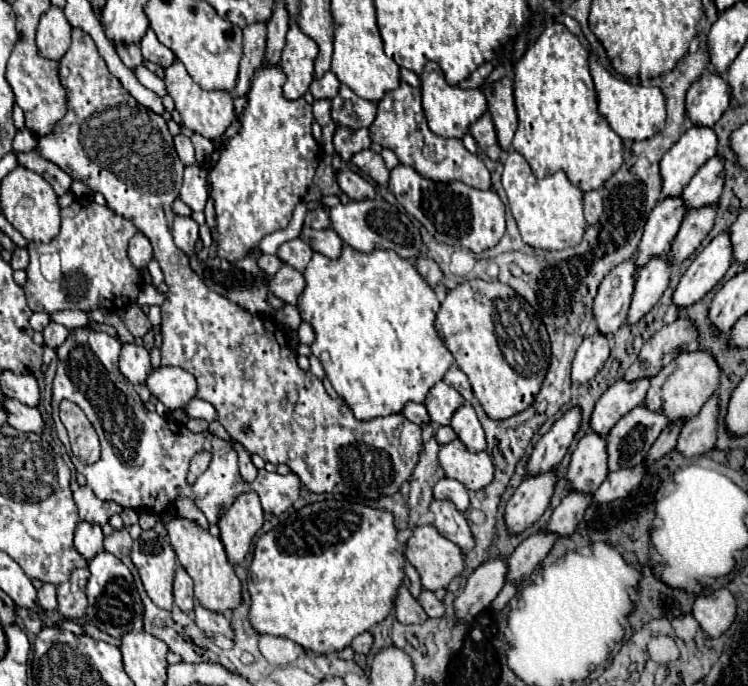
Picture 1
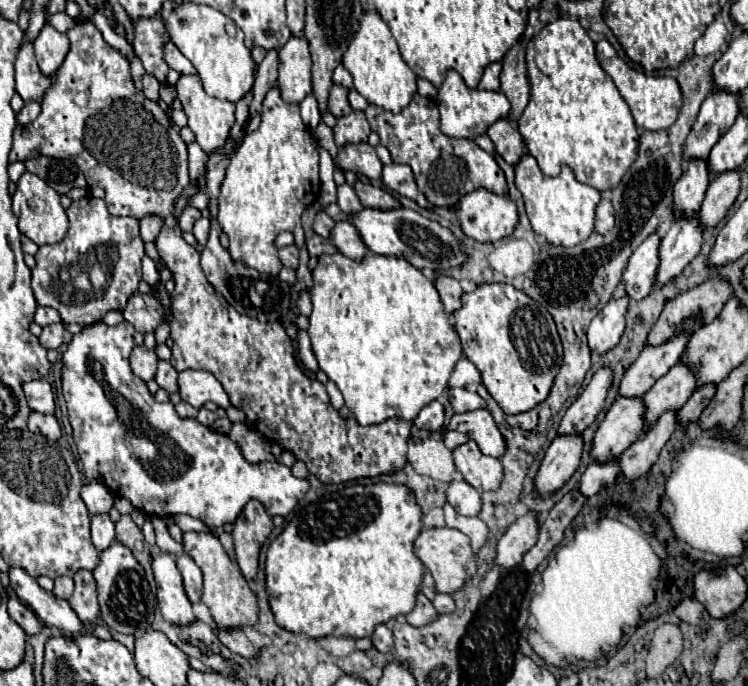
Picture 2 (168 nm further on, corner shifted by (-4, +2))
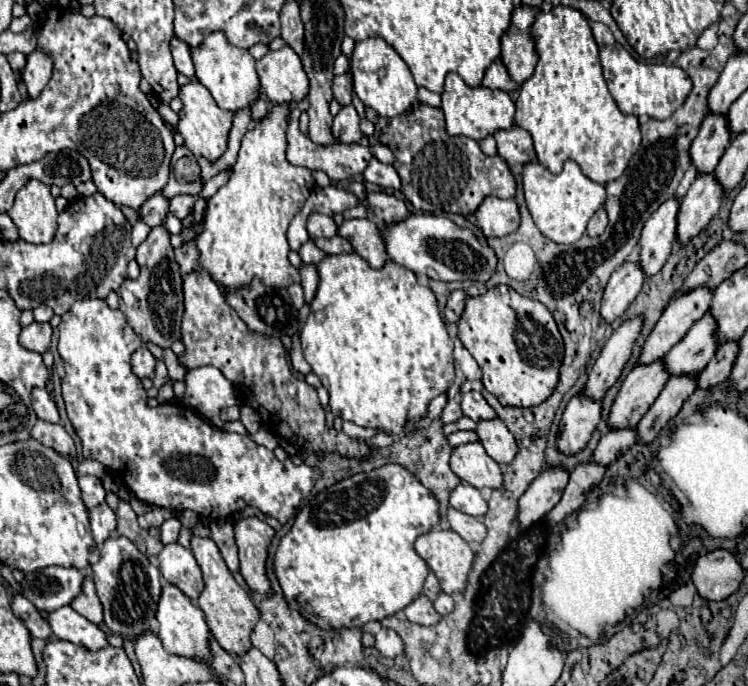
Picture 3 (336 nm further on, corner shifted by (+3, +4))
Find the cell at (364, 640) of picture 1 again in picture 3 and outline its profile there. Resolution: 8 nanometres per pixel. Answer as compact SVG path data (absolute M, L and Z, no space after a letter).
M381 628L375 634L375 648L387 658L397 658L405 654L405 644L401 636L397 636L397 632L393 632L391 628Z

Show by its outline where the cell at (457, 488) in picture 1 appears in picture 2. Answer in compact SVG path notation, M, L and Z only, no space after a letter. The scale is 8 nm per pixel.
M456 480L450 482L448 490L446 490L446 500L448 504L452 504L456 508L458 514L462 516L476 516L482 508L480 502L480 492L476 488L472 488L468 482L464 480Z

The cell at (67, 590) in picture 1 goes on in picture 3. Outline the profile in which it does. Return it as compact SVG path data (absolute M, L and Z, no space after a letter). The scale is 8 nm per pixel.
M85 578L83 582L83 590L81 594L71 602L71 608L77 610L81 616L85 616L87 620L101 624L103 622L103 610L101 610L101 602L99 596L95 592L95 584L91 578Z

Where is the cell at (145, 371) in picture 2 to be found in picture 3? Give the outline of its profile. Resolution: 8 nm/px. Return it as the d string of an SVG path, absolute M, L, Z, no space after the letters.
M141 346L133 358L131 358L131 364L133 364L133 372L139 376L139 378L155 378L155 356L149 352L147 346Z

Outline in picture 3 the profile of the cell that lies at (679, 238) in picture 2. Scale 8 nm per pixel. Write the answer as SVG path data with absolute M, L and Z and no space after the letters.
M715 172L697 174L691 184L687 196L681 202L679 222L677 222L677 238L681 244L687 244L693 236L697 236L713 216L717 216L721 204L727 194L721 188Z

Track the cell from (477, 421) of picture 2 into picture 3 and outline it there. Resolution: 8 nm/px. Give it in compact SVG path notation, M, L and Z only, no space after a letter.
M481 420L477 428L479 440L485 446L487 454L499 462L499 464L511 464L517 454L517 442L515 436L509 432L509 428L499 420Z

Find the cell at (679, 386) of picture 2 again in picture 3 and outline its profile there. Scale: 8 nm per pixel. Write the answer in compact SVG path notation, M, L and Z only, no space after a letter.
M705 312L705 316L691 326L685 338L665 354L669 374L697 376L697 372L701 372L717 352L719 344L715 334L717 334L717 320L711 316L711 312Z

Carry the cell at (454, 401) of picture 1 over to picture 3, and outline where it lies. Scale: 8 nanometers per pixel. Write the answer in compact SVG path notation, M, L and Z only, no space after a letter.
M475 390L463 394L461 408L463 408L463 414L469 416L471 420L475 420L475 422L479 422L479 420L493 420L493 418L495 418L493 408L491 408L491 406L487 404L487 400L485 400L479 392L475 392Z

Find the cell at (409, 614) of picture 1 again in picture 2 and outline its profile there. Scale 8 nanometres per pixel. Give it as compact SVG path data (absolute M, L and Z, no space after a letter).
M418 592L418 596L416 596L416 606L414 606L412 612L406 614L406 620L408 620L412 626L424 626L424 624L428 624L428 622L432 622L432 620L436 620L436 618L438 618L438 612L434 610L432 602L430 602L422 592Z

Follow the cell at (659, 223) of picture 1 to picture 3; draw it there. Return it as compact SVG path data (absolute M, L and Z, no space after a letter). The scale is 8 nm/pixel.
M709 112L699 128L697 138L691 146L691 158L697 172L713 172L723 156L731 138L729 118L725 114Z

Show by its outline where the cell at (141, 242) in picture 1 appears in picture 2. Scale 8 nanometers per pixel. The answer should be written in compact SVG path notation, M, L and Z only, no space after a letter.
M146 216L140 220L140 238L144 242L154 242L158 232L162 228L162 218L158 216Z

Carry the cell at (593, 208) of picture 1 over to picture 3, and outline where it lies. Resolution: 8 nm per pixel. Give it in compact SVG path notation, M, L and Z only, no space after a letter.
M601 208L591 220L589 220L589 224L587 224L587 234L589 236L601 236L603 232L605 232L605 228L607 228L607 212L605 212L605 208Z

